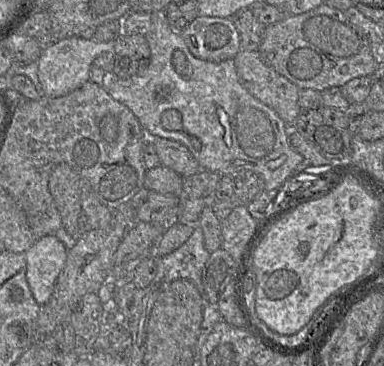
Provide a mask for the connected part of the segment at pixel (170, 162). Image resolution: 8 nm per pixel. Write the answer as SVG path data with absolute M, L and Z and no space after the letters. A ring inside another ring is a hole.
M146 134L147 142L151 142L154 145L161 162L160 166L170 168L184 178L202 170L198 161L184 145L149 134Z

